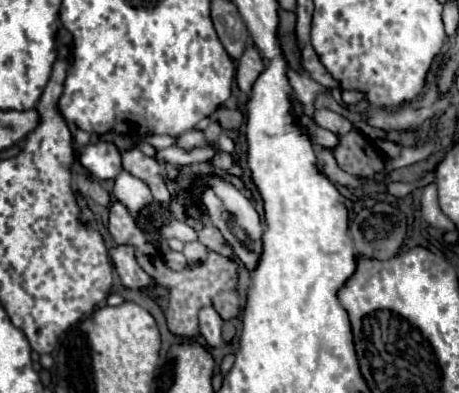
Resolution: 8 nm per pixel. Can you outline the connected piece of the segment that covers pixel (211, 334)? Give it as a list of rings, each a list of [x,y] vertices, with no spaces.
[[[204,307],[198,317],[200,317],[200,331],[202,331],[204,339],[206,339],[206,345],[208,345],[210,349],[220,347],[220,345],[222,345],[222,337],[220,337],[222,319],[220,319],[220,315],[216,313],[216,309],[214,309],[214,307]]]

